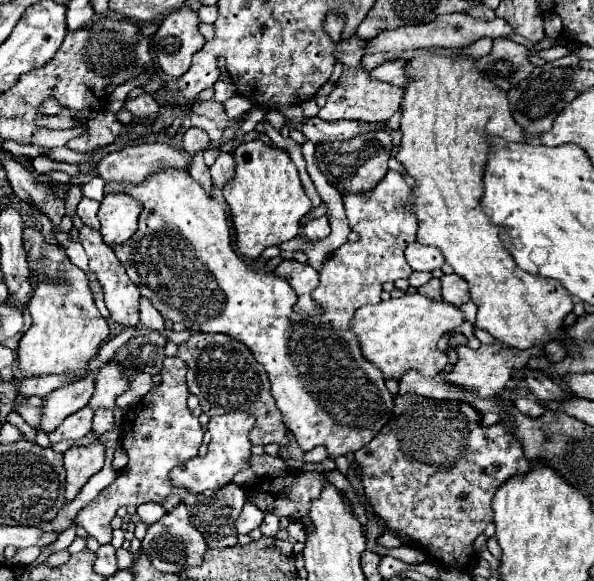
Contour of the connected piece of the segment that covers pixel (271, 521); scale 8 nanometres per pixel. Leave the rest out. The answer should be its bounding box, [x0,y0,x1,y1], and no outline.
[260,513,280,537]

